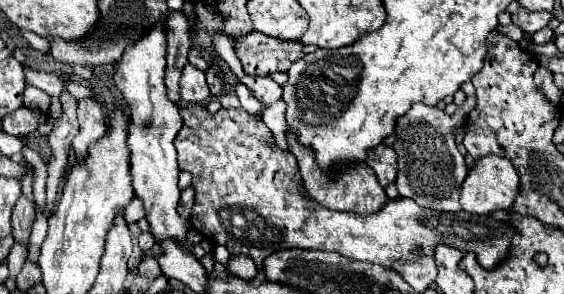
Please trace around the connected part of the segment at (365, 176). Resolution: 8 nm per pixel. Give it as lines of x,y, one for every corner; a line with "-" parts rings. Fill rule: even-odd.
286,128
286,140
288,140
290,152
298,160
300,174
302,174
308,194
322,206
332,208
332,210
372,214
372,212
378,212
386,204
388,196
386,196
384,188
380,186
378,178
374,178
374,170
370,170
370,166
366,162
362,162
362,166
350,166
350,170
342,170
342,174
338,174
338,178
334,178
334,182
326,182
326,174
322,174
322,170
318,170
318,162
314,162
314,150
306,150
298,142
298,138
294,138
294,130
290,130
290,128

